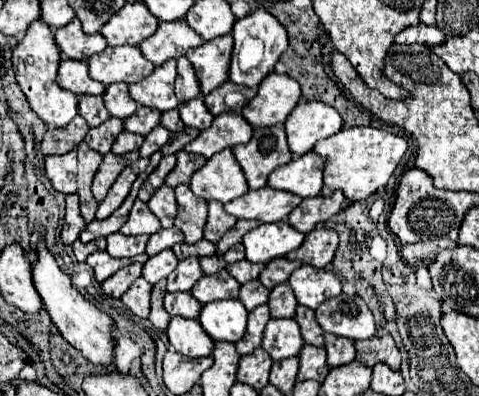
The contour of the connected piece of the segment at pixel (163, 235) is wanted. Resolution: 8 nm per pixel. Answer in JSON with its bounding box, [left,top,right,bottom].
[146,228,184,256]

